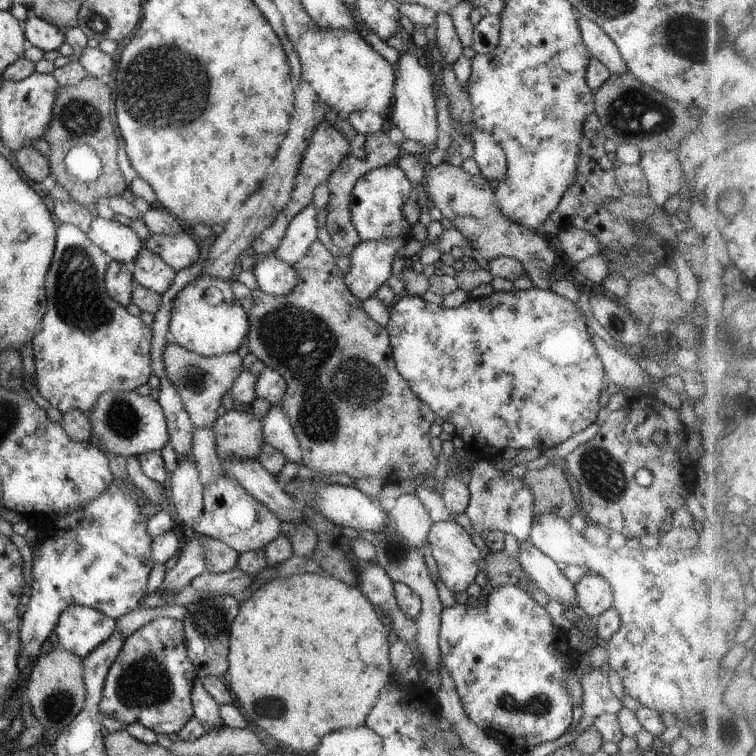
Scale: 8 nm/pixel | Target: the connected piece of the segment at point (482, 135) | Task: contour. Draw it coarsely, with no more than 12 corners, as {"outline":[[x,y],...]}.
{"outline":[[490,133],[471,134],[474,160],[487,180],[502,180],[507,158]]}

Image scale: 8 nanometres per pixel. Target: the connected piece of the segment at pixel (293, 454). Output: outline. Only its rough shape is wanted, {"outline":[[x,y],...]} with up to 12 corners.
{"outline":[[271,405],[260,420],[265,442],[287,461],[302,449],[286,411]]}

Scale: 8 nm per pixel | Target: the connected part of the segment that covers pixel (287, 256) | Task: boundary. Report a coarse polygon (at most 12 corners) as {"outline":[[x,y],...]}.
{"outline":[[308,205],[294,216],[274,255],[289,265],[317,239],[318,213]]}

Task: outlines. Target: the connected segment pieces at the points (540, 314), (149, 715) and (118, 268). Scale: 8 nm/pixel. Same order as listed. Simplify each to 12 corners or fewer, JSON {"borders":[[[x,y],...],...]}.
{"borders":[[[403,294],[386,328],[465,450],[544,452],[606,379],[577,305]],[[183,620],[125,638],[98,708],[176,734],[193,717]],[[110,261],[107,293],[122,306],[131,303],[136,286],[125,263]]]}

